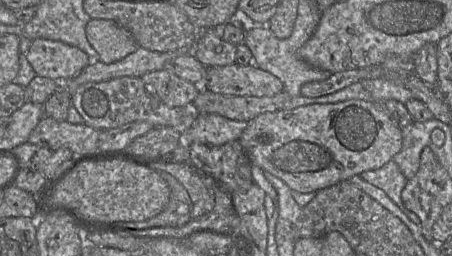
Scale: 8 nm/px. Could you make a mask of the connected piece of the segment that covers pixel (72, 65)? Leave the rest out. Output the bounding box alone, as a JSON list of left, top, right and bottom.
[26,38,90,82]

